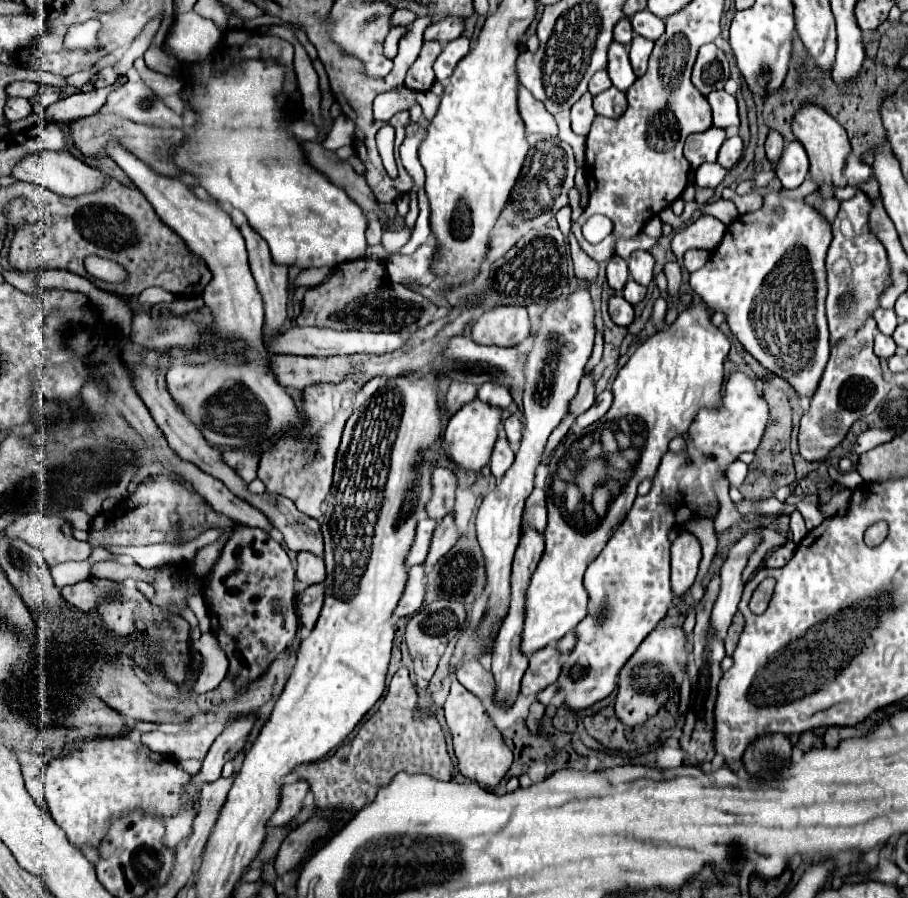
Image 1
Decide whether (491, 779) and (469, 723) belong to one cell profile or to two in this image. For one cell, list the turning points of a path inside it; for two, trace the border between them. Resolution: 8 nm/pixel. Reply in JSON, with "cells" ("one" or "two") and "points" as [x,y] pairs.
{"cells":"one","points":[[480,748]]}

